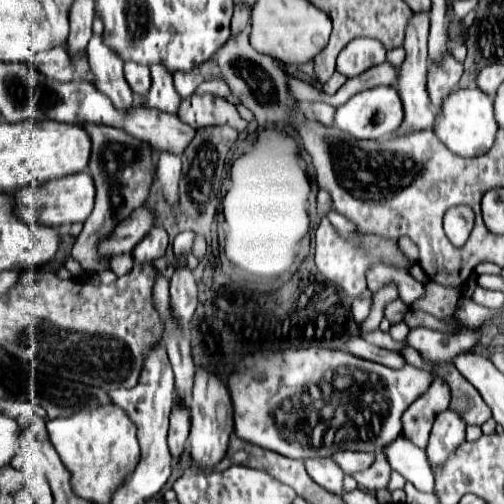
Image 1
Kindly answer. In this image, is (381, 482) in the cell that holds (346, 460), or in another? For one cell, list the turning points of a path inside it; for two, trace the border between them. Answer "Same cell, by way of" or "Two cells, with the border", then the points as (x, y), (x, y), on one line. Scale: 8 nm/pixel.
Two cells, with the border (352, 476), (354, 473), (362, 472), (363, 470), (367, 470), (367, 468), (370, 468), (374, 464), (374, 459), (376, 459), (376, 453)

